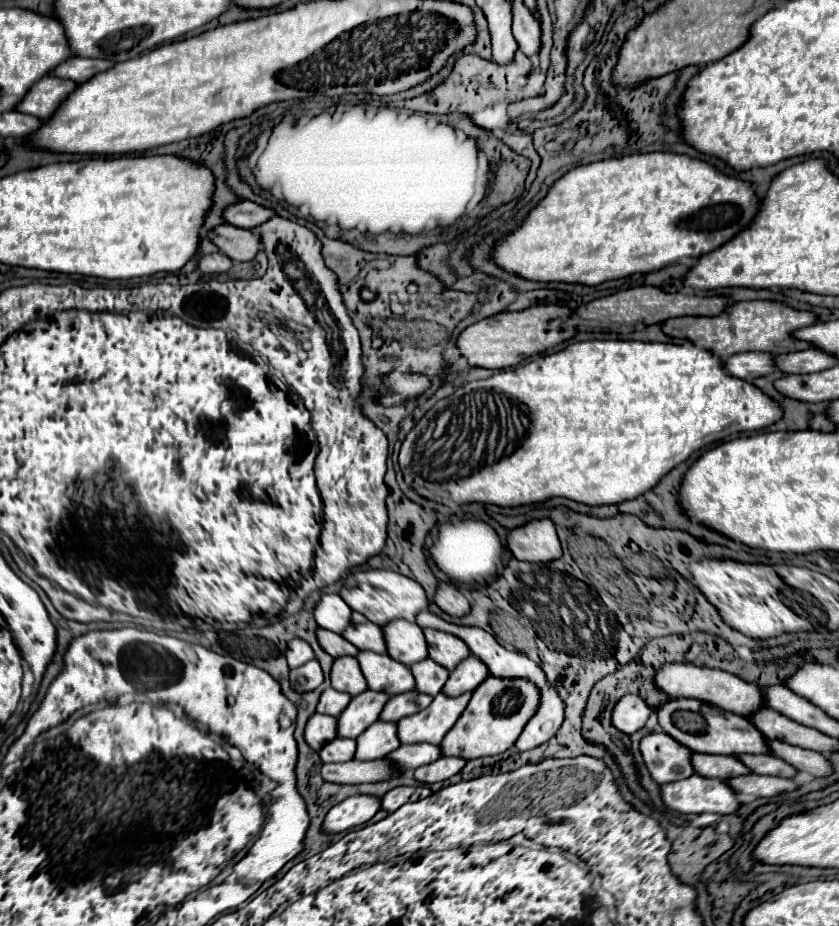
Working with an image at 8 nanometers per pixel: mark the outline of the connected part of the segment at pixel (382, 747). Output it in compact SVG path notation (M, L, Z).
M378 720L360 738L356 738L356 758L358 760L376 760L382 756L388 756L392 750L400 746L400 738L396 734L396 722L384 722Z

